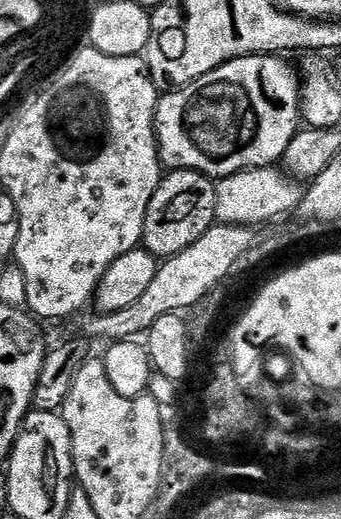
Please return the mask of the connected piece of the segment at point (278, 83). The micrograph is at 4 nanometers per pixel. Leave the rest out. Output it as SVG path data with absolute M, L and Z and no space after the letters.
M264 53L261 55L243 55L240 59L234 59L228 63L223 63L217 69L213 69L209 73L205 73L201 77L197 77L191 83L185 84L183 87L172 90L170 93L164 94L159 101L159 107L155 110L155 138L159 148L159 161L164 168L182 169L184 171L200 171L203 175L210 177L212 180L218 181L236 175L242 171L252 171L258 167L275 167L282 160L283 154L289 148L289 143L301 130L301 114L300 114L300 86L301 75L298 70L291 68L286 63L286 58L280 57L275 53Z

